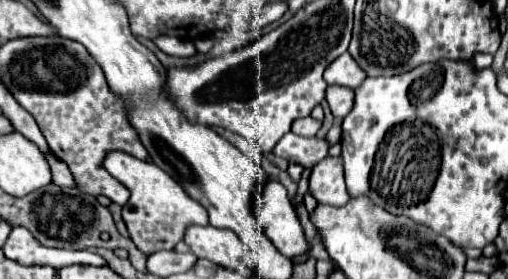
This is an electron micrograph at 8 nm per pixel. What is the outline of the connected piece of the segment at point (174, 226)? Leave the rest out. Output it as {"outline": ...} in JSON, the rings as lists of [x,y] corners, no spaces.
{"outline":[[[113,152],[105,158],[105,168],[131,192],[129,202],[123,206],[123,220],[127,224],[131,240],[143,254],[149,256],[159,250],[173,250],[175,244],[183,240],[187,226],[209,224],[207,210],[159,166],[149,164],[147,160],[137,160],[125,152]]]}

